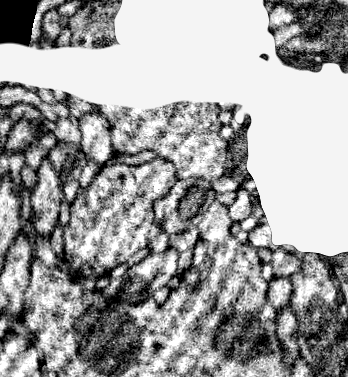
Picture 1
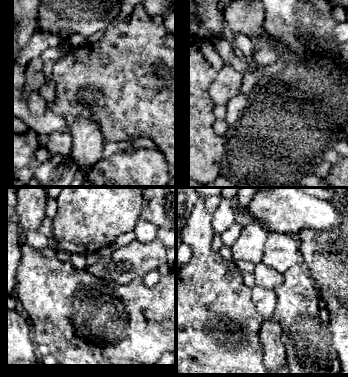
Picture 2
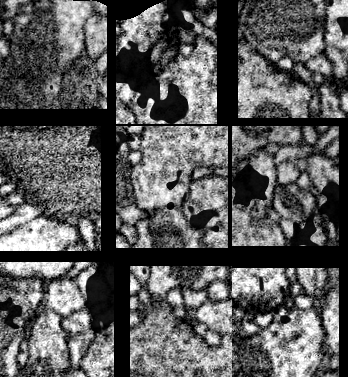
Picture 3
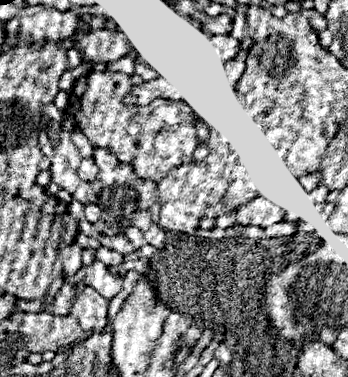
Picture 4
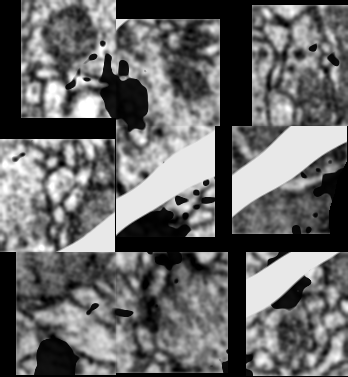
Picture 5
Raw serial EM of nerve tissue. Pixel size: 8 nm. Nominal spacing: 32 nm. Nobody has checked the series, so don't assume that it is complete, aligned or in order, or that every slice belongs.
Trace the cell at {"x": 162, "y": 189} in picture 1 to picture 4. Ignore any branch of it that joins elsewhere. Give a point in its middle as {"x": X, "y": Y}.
{"x": 155, "y": 137}

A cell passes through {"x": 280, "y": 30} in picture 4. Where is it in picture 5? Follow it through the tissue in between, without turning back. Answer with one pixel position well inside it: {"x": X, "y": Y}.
{"x": 109, "y": 24}

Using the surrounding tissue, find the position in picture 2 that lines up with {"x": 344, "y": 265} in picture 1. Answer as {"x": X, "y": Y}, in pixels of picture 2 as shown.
{"x": 326, "y": 278}

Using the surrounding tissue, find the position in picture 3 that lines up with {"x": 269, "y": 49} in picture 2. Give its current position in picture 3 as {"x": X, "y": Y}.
{"x": 80, "y": 64}

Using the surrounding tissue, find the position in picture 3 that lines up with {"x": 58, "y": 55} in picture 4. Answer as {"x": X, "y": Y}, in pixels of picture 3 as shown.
{"x": 307, "y": 319}

